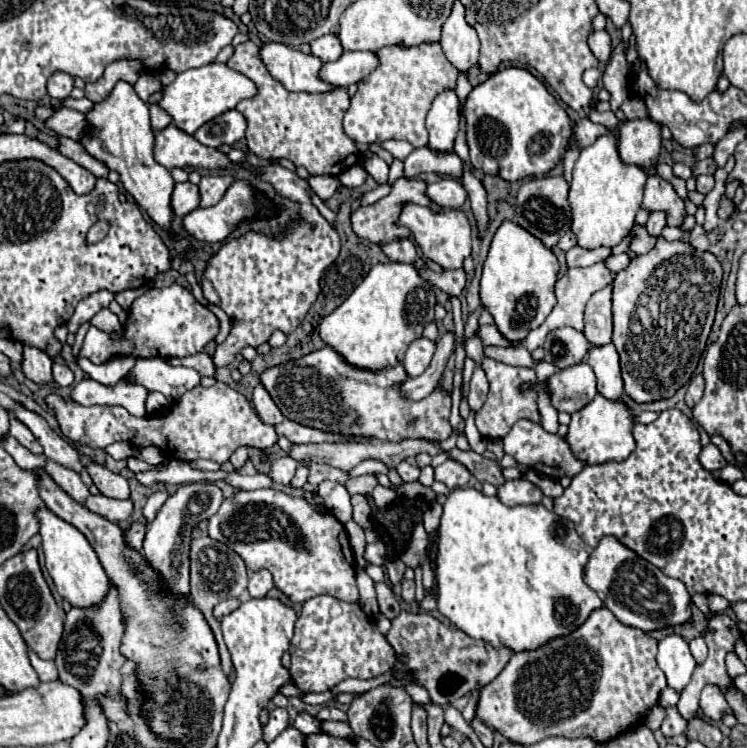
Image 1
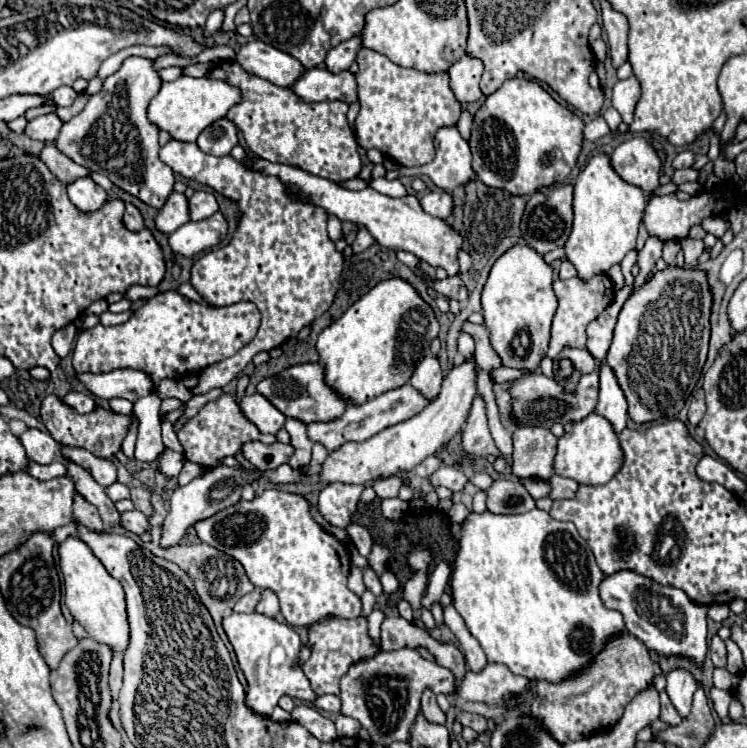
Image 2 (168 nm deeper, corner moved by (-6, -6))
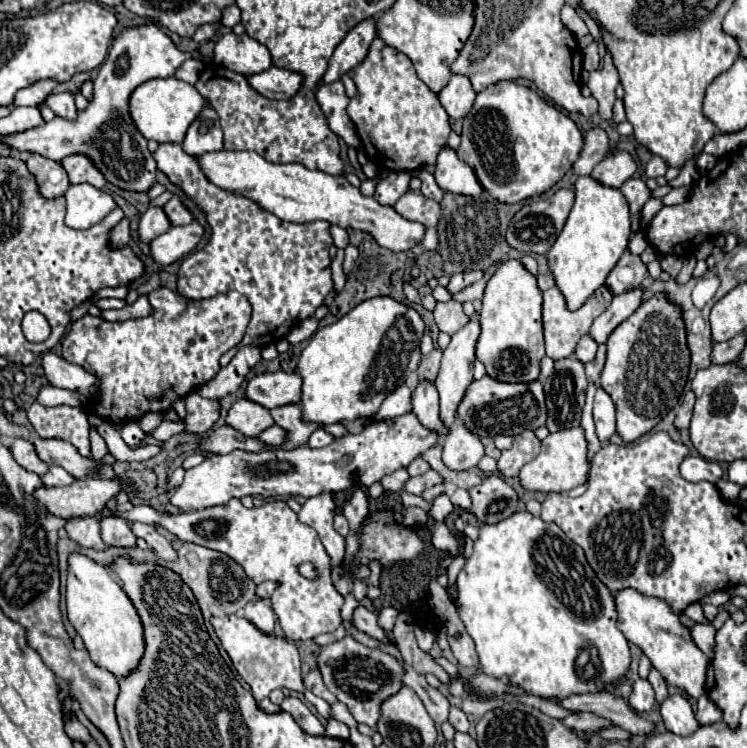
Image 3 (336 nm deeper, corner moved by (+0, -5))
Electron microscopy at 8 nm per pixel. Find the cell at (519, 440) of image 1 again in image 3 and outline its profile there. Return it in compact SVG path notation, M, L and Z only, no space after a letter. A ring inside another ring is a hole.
M524 431L524 433L516 435L514 437L514 445L510 449L502 451L502 455L498 459L498 471L500 471L500 475L504 475L504 477L516 477L518 471L520 471L520 467L524 463L528 463L536 455L536 451L540 449L540 441L536 437L534 437L536 443L532 443L532 445L528 443L526 445L522 441L522 437L526 437L526 435L534 435L534 433L532 431Z

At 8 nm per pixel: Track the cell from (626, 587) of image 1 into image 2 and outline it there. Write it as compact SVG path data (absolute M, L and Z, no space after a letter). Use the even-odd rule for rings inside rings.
M618 570L610 576L604 576L600 582L602 602L618 610L624 616L626 630L642 640L648 650L654 650L662 656L684 654L696 664L702 664L708 644L706 644L706 606L696 604L680 588L662 586L648 576L642 576L634 570Z

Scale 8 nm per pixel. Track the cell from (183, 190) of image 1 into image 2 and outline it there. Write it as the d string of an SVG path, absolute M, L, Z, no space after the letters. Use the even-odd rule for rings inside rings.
M172 192L168 202L162 206L162 210L156 216L156 228L164 234L172 234L176 228L186 224L190 220L188 210L188 198L180 192Z

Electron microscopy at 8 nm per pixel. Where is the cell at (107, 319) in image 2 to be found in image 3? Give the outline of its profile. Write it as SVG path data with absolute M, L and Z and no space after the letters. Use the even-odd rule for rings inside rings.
M140 295L136 303L126 305L122 309L112 309L112 311L102 311L102 319L106 321L128 321L128 319L138 319L138 317L148 317L152 315L152 305L146 295Z

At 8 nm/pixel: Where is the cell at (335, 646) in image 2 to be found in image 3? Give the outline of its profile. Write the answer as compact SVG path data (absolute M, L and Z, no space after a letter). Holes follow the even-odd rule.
M312 669L312 671L304 677L304 685L306 685L306 689L310 689L314 695L322 697L324 701L336 703L336 697L326 689L326 685L324 685L324 681L322 681L322 677L320 677L320 673L318 673L316 669Z

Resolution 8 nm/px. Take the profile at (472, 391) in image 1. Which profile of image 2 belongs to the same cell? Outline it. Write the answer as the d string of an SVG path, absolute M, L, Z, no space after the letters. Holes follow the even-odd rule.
M476 394L466 426L462 428L462 446L470 456L500 456L500 450L496 448L488 430L486 402L480 394Z

